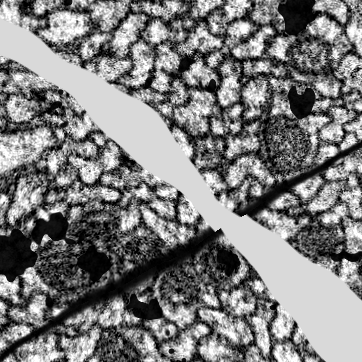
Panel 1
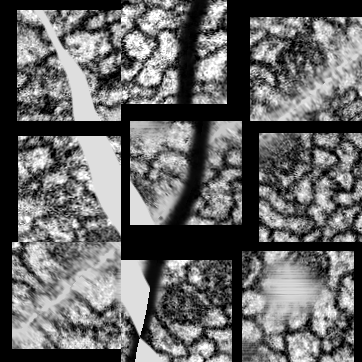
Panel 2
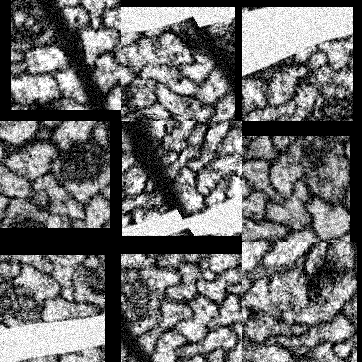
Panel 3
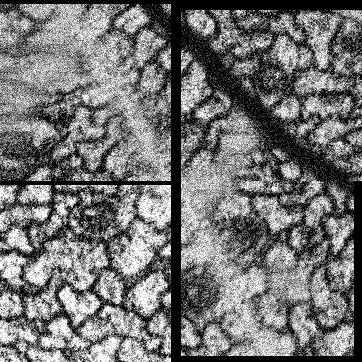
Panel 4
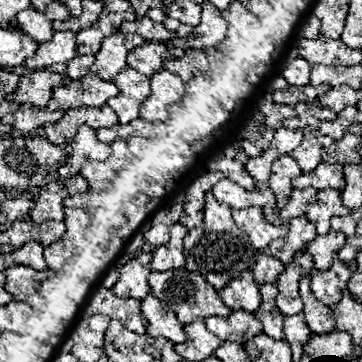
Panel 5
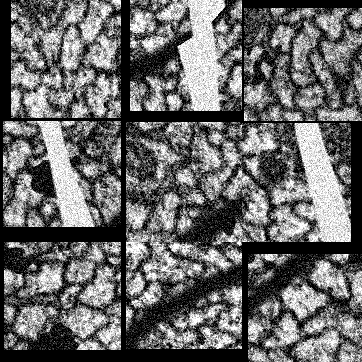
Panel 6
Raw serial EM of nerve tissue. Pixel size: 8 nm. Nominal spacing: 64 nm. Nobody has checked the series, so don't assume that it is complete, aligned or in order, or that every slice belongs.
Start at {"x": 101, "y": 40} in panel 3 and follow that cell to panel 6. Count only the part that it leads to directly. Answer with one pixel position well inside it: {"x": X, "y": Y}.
{"x": 330, "y": 22}

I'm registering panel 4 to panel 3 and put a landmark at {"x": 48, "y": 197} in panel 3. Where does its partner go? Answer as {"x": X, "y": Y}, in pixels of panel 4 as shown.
{"x": 161, "y": 337}

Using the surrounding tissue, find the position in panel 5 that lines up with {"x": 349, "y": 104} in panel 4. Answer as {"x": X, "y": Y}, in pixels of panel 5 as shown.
{"x": 361, "y": 72}

